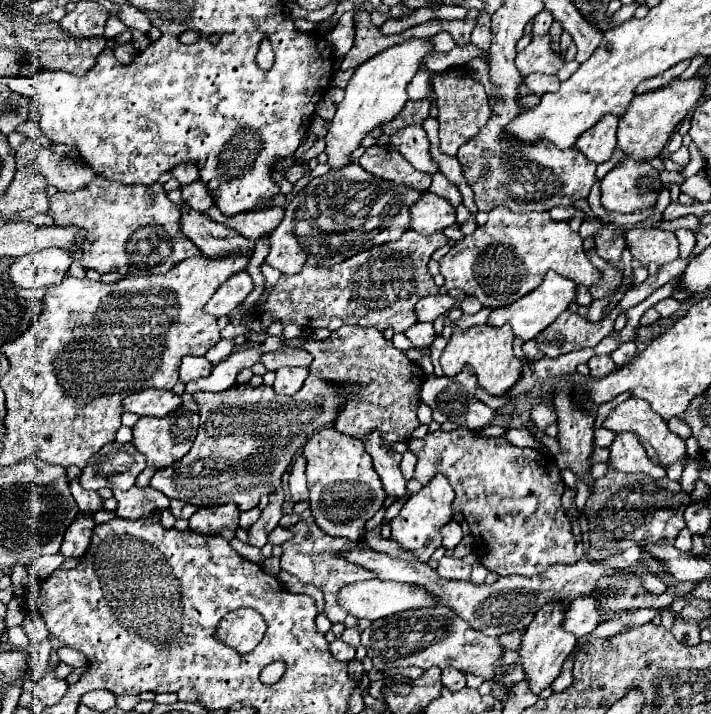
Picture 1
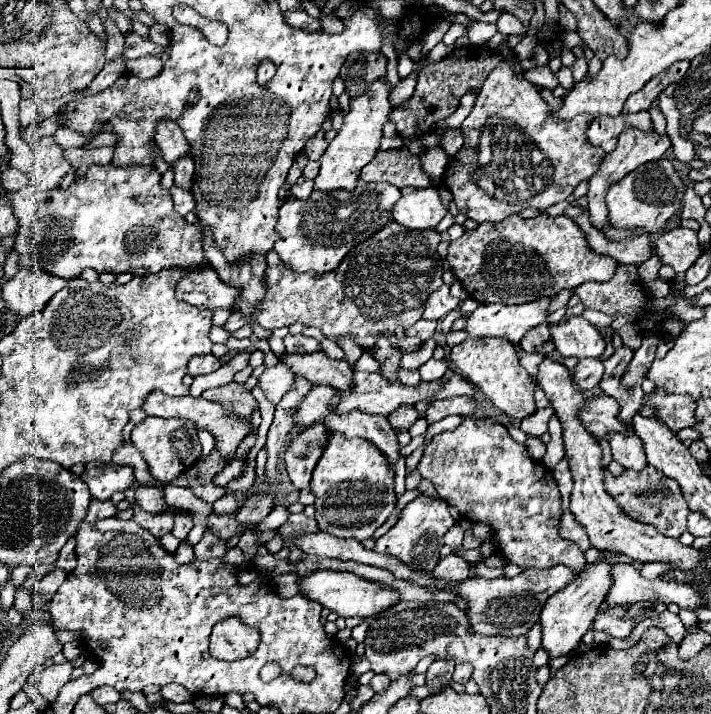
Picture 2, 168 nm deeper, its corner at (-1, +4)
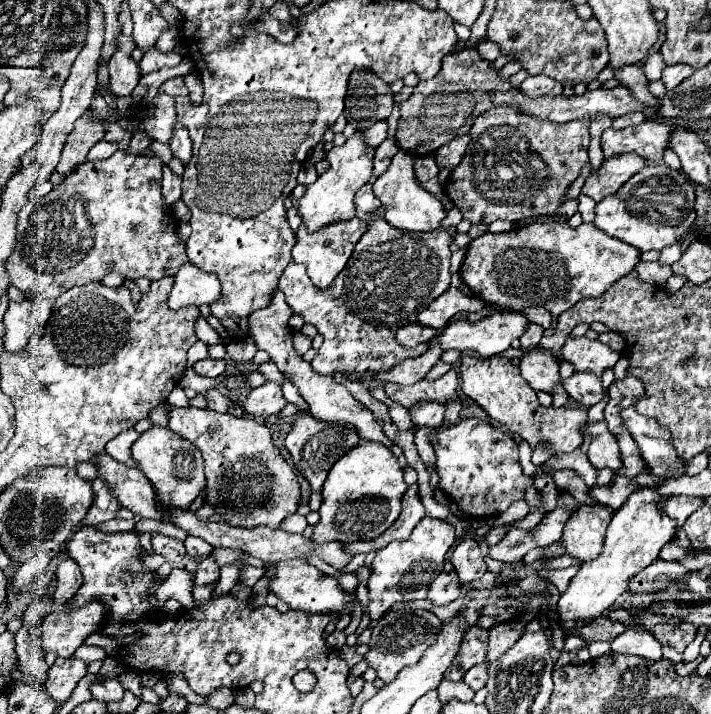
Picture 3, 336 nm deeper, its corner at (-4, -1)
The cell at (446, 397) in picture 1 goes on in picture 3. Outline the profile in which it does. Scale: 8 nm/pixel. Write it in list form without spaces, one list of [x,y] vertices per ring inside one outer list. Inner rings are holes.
[[[420,401],[408,409],[410,419],[418,427],[430,427],[436,429],[444,421],[444,405],[434,401]]]

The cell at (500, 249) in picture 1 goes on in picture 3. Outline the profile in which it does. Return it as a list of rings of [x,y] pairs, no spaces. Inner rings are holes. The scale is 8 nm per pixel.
[[[532,223],[508,233],[484,233],[474,239],[466,251],[460,267],[462,281],[472,293],[488,305],[504,305],[510,309],[524,309],[532,305],[544,307],[552,317],[558,317],[584,297],[600,297],[618,279],[628,275],[640,261],[640,251],[620,239],[600,233],[592,223],[570,227],[568,223]]]

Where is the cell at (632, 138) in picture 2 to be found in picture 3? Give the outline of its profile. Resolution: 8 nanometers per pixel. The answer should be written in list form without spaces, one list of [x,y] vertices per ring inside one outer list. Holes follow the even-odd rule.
[[[628,153],[624,157],[604,159],[600,169],[594,171],[586,179],[582,193],[592,197],[594,201],[600,201],[600,199],[616,193],[616,189],[620,189],[620,185],[624,185],[624,181],[628,181],[628,177],[636,175],[638,169],[642,169],[644,165],[646,165],[646,161],[640,161],[640,157],[632,157],[632,153]]]

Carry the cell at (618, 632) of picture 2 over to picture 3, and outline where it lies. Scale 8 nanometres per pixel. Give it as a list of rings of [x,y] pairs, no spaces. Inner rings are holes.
[[[626,629],[620,637],[612,641],[614,653],[628,653],[628,655],[640,655],[650,661],[662,659],[662,645],[642,629]]]

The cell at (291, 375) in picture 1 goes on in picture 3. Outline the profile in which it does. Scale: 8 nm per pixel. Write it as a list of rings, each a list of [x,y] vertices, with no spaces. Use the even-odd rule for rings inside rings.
[[[266,381],[262,387],[250,389],[246,401],[244,401],[244,415],[254,415],[254,417],[266,417],[266,415],[276,415],[282,411],[282,407],[288,401],[282,395],[280,385]]]

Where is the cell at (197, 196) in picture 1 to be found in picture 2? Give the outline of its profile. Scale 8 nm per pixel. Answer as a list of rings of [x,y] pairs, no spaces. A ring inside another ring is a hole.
[[[185,156],[185,160],[177,160],[175,164],[175,186],[183,188],[183,190],[191,190],[193,186],[193,176],[195,176],[195,164],[191,156]]]

